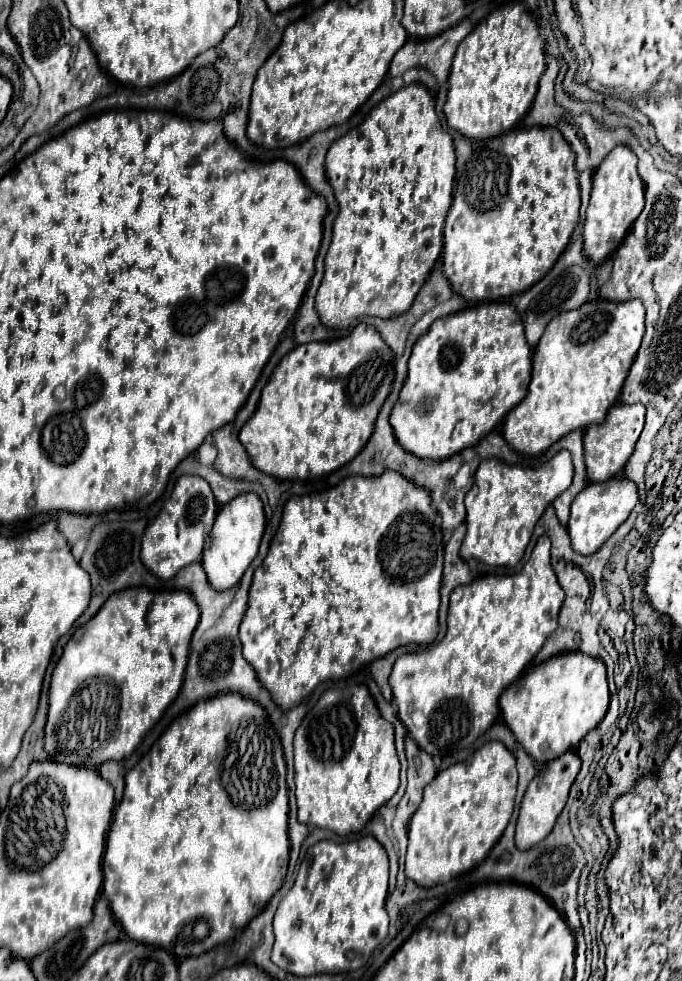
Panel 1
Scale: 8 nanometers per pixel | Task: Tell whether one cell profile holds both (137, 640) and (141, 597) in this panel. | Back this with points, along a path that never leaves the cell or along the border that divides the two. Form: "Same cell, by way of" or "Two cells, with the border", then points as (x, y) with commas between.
Same cell, by way of (137, 620)

